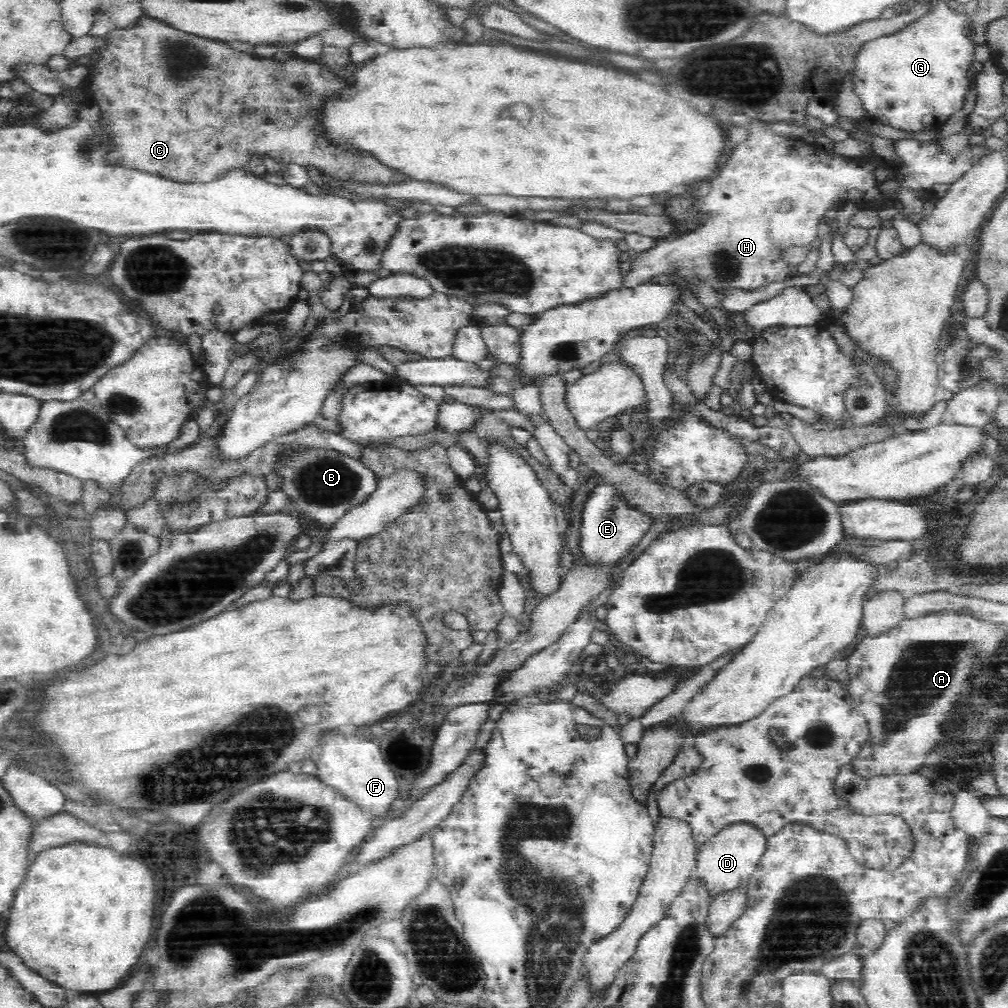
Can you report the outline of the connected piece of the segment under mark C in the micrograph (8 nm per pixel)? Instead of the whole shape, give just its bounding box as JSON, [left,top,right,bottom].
[87,17,404,182]

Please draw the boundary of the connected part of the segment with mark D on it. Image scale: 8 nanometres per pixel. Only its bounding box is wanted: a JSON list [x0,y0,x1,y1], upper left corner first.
[693,826,766,898]

